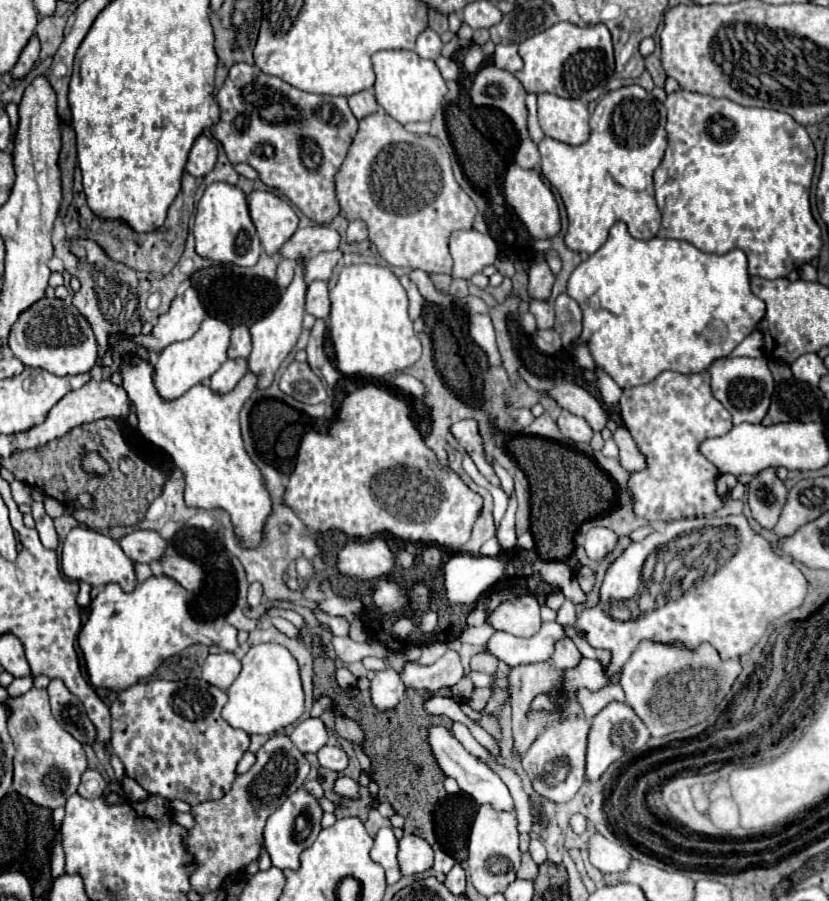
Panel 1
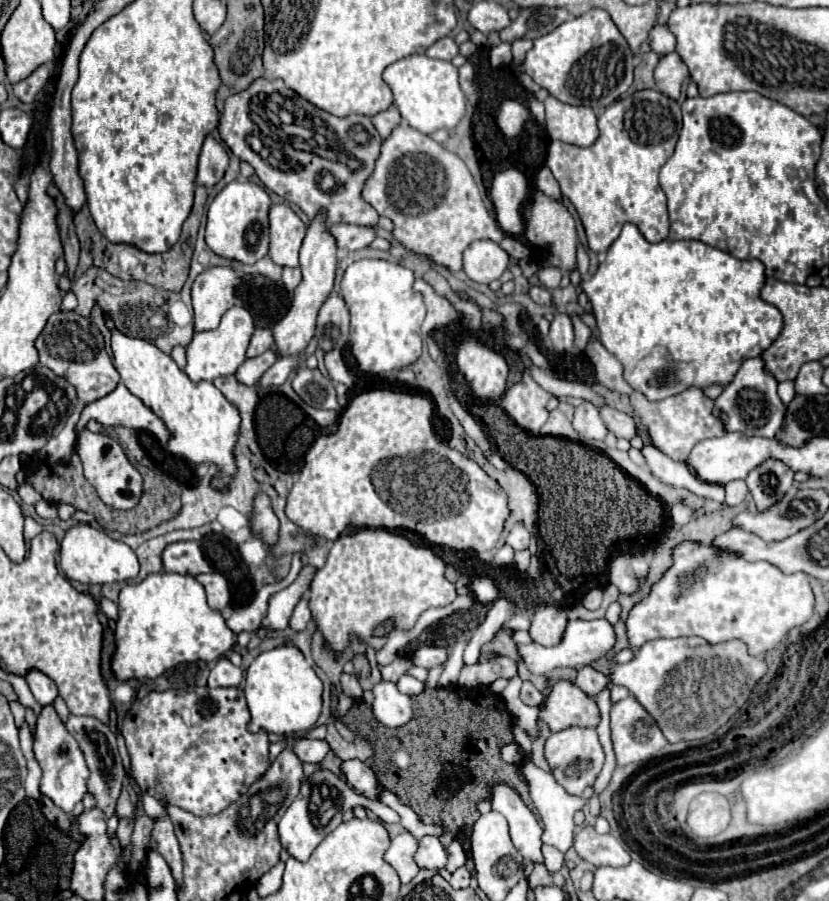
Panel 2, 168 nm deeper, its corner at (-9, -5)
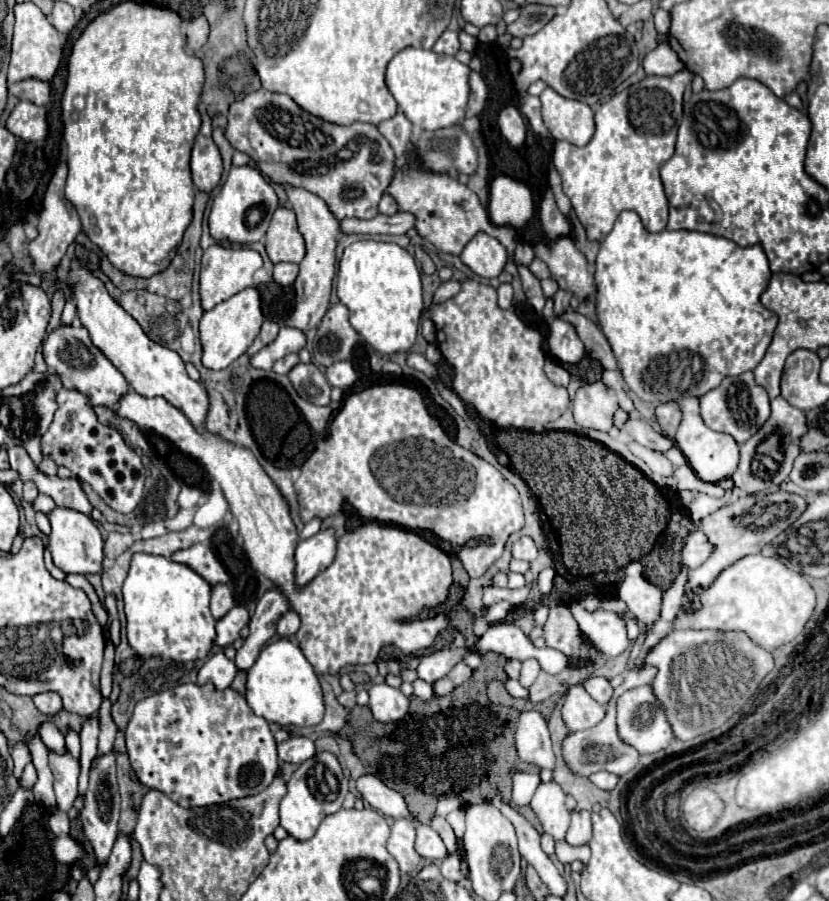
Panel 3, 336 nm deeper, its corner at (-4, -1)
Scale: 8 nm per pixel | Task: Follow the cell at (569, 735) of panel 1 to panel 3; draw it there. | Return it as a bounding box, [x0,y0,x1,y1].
[561,696,639,777]

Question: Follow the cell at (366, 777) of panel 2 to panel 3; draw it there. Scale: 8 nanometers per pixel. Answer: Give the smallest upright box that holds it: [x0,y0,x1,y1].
[355,773,409,819]

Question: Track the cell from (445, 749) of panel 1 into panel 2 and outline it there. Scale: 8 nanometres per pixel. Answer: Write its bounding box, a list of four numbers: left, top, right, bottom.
[492,783,544,863]

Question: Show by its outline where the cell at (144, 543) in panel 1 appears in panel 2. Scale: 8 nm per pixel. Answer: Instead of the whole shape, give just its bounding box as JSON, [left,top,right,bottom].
[162,541,212,575]

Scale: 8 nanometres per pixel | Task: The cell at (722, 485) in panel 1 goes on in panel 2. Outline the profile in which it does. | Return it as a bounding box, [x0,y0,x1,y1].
[642,445,724,503]

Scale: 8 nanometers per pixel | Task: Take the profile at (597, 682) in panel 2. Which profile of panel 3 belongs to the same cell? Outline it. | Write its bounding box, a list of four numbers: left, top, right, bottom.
[583,677,613,707]

